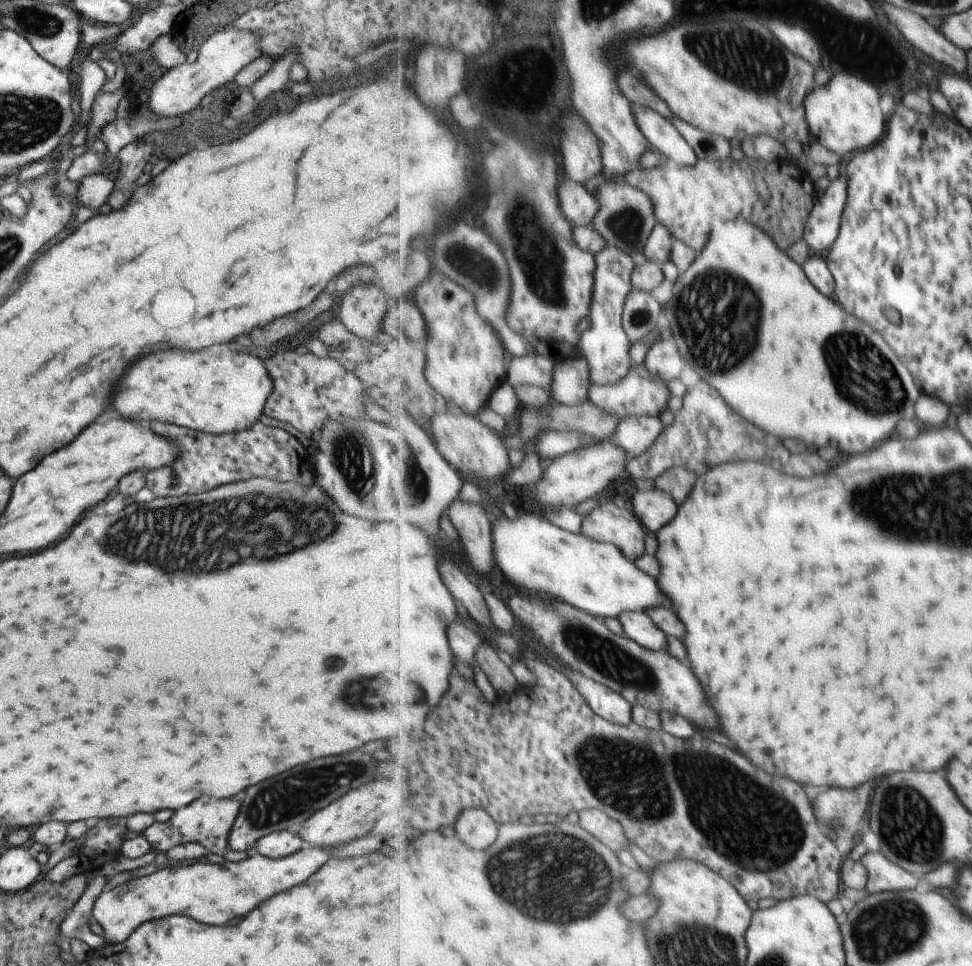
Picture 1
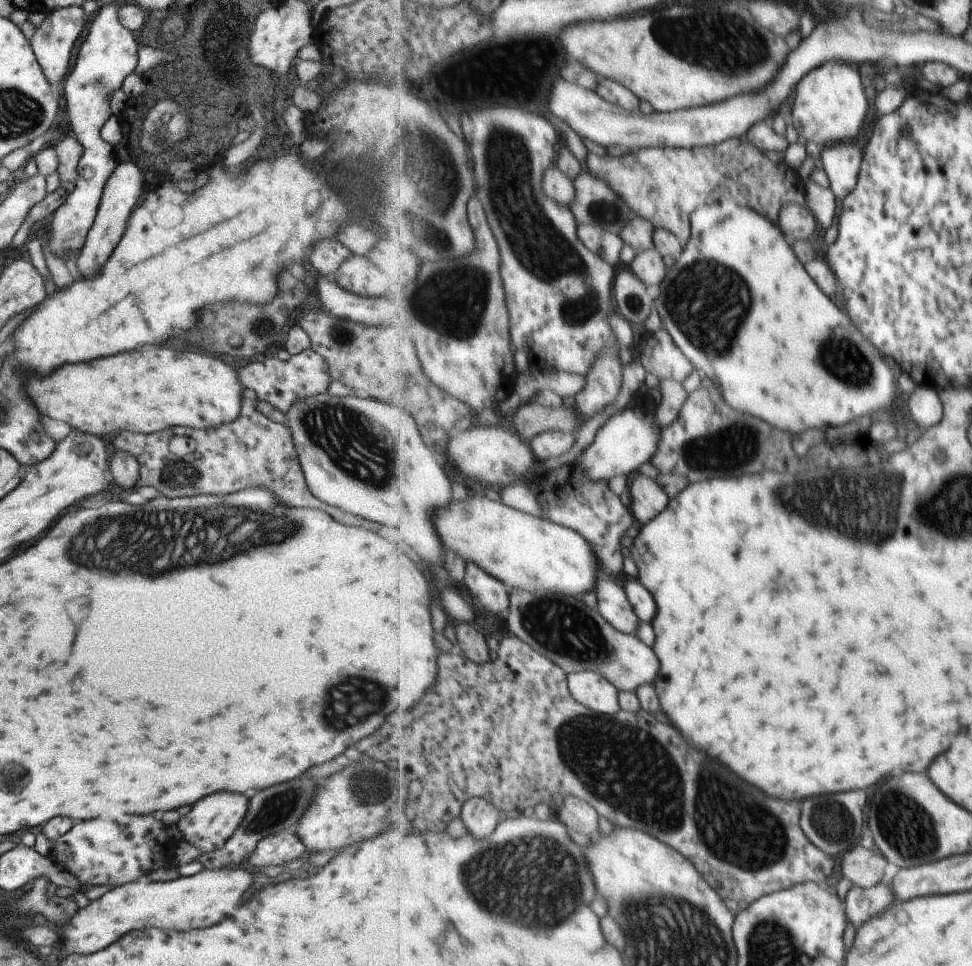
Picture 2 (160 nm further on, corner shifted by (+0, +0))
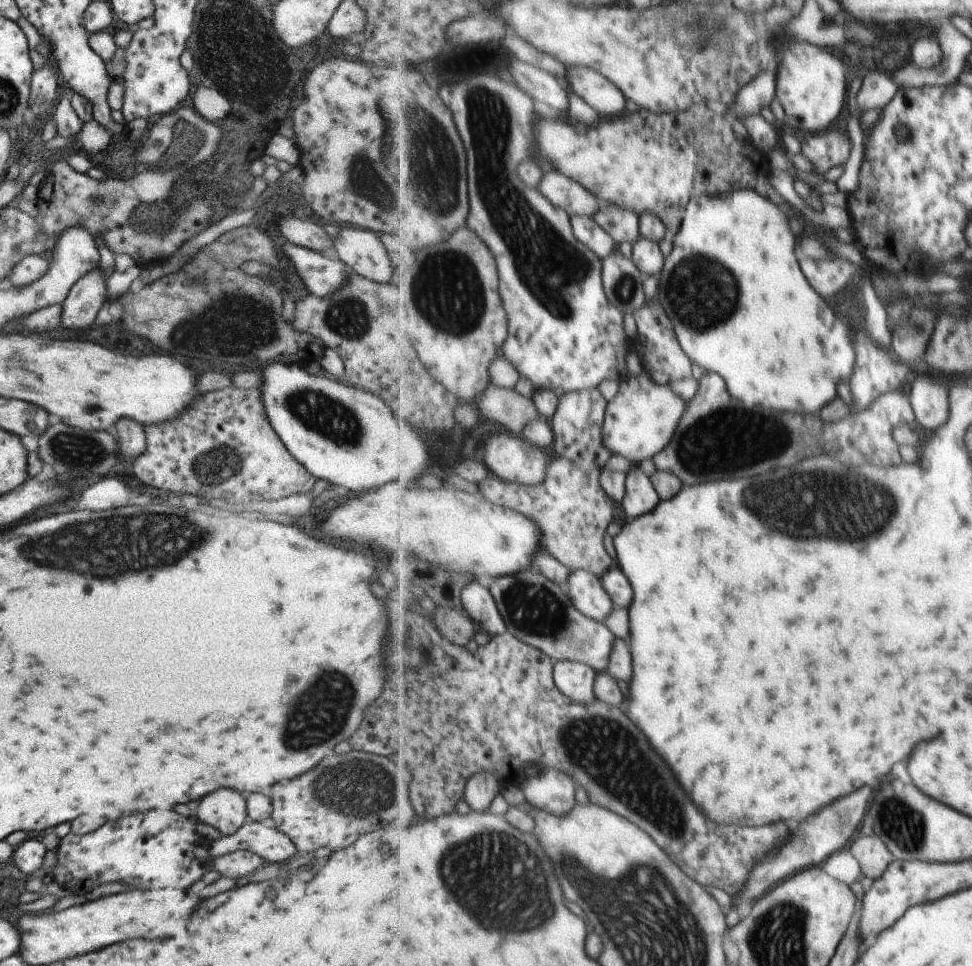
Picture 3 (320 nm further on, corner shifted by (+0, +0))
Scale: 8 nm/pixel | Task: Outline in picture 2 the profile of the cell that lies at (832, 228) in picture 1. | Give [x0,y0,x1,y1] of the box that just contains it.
[823,140,864,201]

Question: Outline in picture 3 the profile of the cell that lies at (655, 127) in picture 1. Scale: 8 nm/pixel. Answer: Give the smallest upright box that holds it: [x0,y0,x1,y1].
[569,66,623,116]

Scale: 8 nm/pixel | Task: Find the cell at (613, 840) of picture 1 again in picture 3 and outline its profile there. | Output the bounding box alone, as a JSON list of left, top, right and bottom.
[520,768,577,816]

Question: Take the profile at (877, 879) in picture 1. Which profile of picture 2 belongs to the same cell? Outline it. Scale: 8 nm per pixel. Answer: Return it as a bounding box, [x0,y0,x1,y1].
[847,884,896,932]

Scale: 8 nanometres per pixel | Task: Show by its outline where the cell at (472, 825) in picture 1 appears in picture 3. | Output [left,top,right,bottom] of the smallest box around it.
[465,772,501,812]

